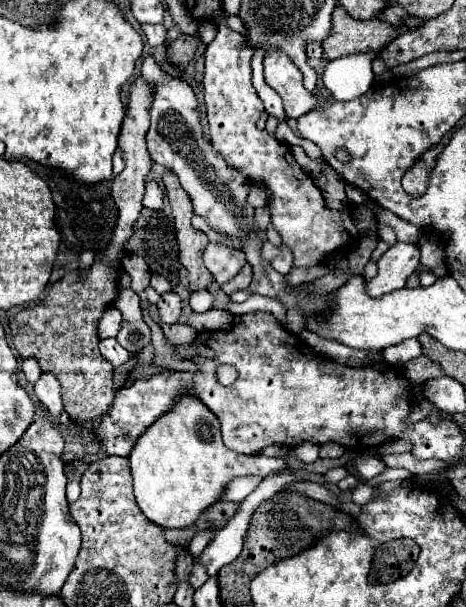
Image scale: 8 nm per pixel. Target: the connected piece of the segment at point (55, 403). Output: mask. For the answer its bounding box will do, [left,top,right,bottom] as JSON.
[35,373,63,419]

